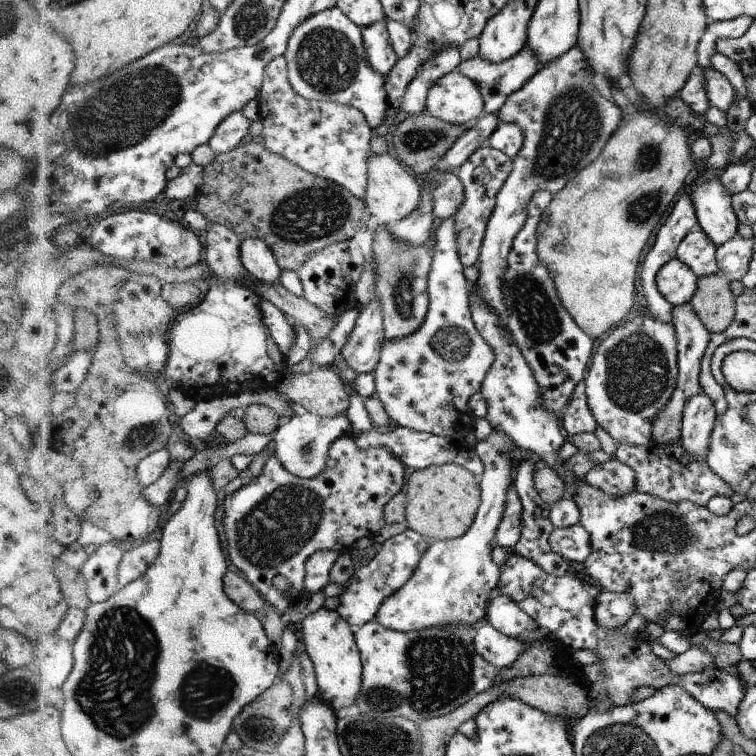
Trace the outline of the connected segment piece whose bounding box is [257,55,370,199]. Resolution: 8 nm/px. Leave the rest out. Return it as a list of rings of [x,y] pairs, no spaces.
[[[286,55],[276,58],[269,69],[266,70],[266,82],[264,90],[258,96],[258,102],[262,106],[263,141],[265,145],[276,154],[286,156],[293,163],[297,163],[310,174],[319,176],[349,190],[356,198],[364,198],[368,182],[368,150],[370,150],[370,126],[361,110],[350,105],[337,102],[318,101],[305,99],[293,89],[289,81],[289,62]]]

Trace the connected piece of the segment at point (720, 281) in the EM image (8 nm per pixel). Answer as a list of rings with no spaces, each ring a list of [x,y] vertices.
[[[724,276],[701,277],[698,290],[690,301],[698,318],[712,334],[724,332],[734,320],[734,296]]]

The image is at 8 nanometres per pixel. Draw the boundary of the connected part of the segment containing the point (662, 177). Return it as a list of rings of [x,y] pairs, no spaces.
[[[619,83],[611,85],[613,102],[624,112],[622,126],[610,142],[606,142],[605,149],[593,164],[582,169],[564,189],[553,195],[552,204],[537,227],[538,258],[554,279],[565,309],[593,340],[603,338],[612,326],[622,323],[634,306],[634,280],[640,254],[650,234],[660,224],[660,218],[670,210],[684,180],[692,176],[690,172],[696,168],[686,134],[678,124],[668,124],[650,111],[630,108],[623,86]]]

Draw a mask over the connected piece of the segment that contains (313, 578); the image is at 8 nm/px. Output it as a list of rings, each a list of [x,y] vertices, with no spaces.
[[[334,550],[315,552],[305,562],[304,593],[311,596],[323,591],[330,582],[331,568],[334,566],[339,553]]]

